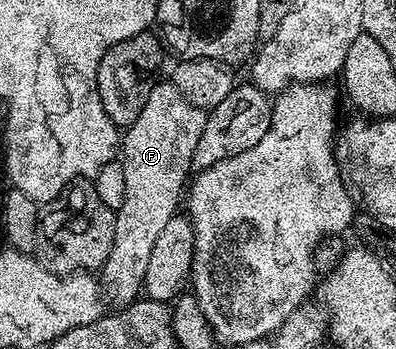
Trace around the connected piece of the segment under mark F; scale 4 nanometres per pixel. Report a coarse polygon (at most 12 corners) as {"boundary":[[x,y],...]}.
{"boundary":[[160,79],[123,130],[126,199],[102,270],[141,296],[208,113]]}

